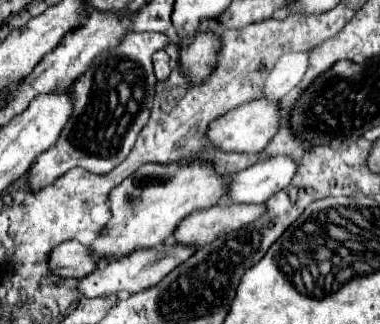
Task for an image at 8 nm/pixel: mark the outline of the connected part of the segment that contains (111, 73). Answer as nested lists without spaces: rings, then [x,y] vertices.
[[[129,32],[117,48],[95,58],[91,68],[73,84],[75,110],[59,140],[53,148],[43,152],[29,170],[29,192],[37,192],[53,184],[53,180],[73,166],[85,168],[93,174],[107,174],[127,158],[137,134],[149,120],[153,106],[155,84],[149,82],[151,54],[161,50],[167,42],[169,36],[159,32]]]

